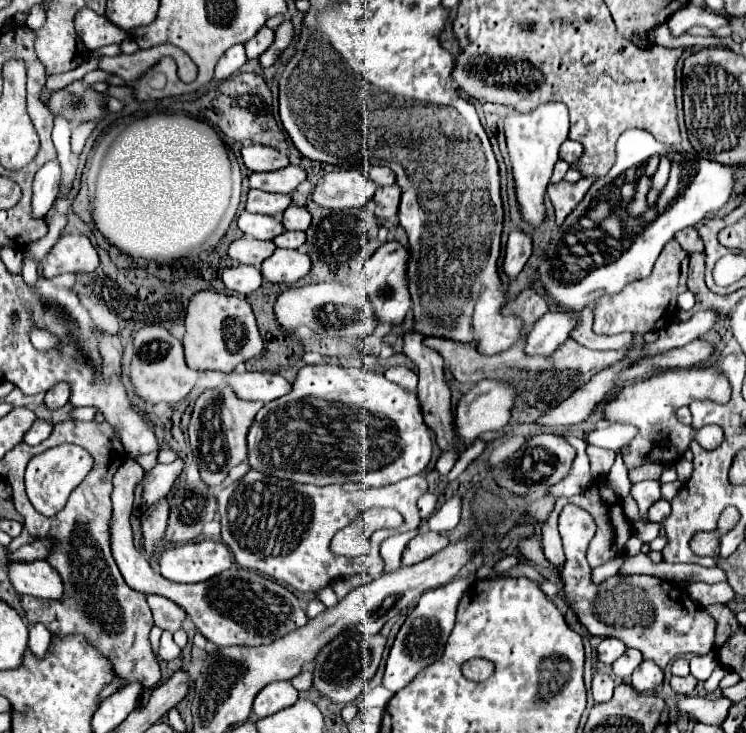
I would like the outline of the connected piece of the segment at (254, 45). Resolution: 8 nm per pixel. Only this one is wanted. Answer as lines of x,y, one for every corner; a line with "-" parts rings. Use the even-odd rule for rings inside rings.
267,26
261,28
261,32
257,32
257,36
253,36
249,42
245,42
245,50
247,50
247,60
255,60
261,56
261,52
265,52
275,40
275,32
269,30

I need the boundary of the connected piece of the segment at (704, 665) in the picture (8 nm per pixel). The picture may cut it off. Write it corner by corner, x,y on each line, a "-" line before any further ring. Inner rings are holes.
709,652
709,654
705,654
705,656
693,656
693,658
689,660
689,664
691,664
691,674
693,674
697,680
705,682
705,680
711,676
711,672
715,670
717,660
715,660
713,652

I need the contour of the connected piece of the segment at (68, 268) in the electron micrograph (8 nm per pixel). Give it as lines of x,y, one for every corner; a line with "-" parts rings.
65,234
43,260
43,276
53,278
65,272
93,272
99,266
97,250
83,234

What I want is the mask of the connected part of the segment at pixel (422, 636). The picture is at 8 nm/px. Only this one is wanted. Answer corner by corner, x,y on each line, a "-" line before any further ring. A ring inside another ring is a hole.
471,572
471,574
463,576
463,578
453,578
449,584
445,584
441,588
435,588
435,590
429,590
419,598
415,610
403,622
403,626
401,626
397,638
395,638
395,644
393,644
391,652
389,652
389,658
387,658
383,684
391,692
397,692
397,690
405,688
419,670
429,666
429,662
433,664
441,656
443,646
447,642
447,636
449,636
449,632
453,630
453,624
455,624
457,604
461,600
463,592
471,586
471,582
475,578
477,578
475,572

